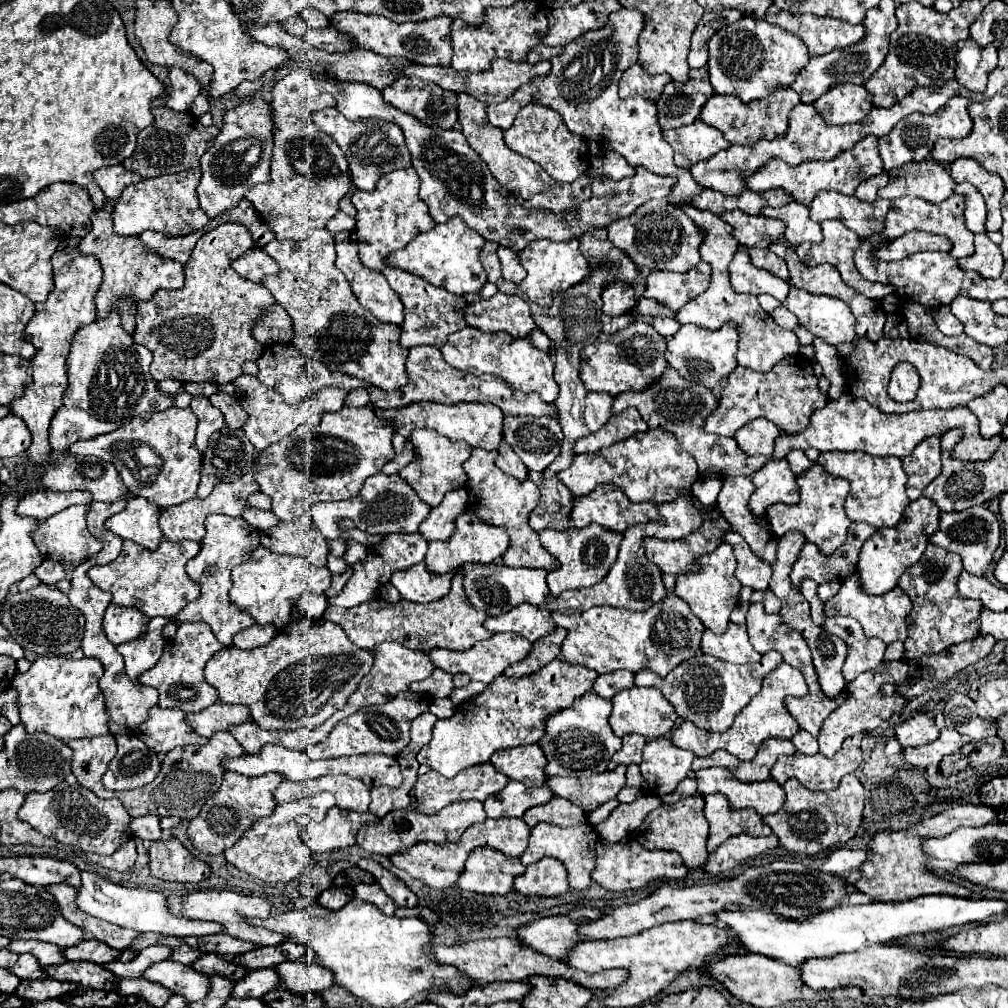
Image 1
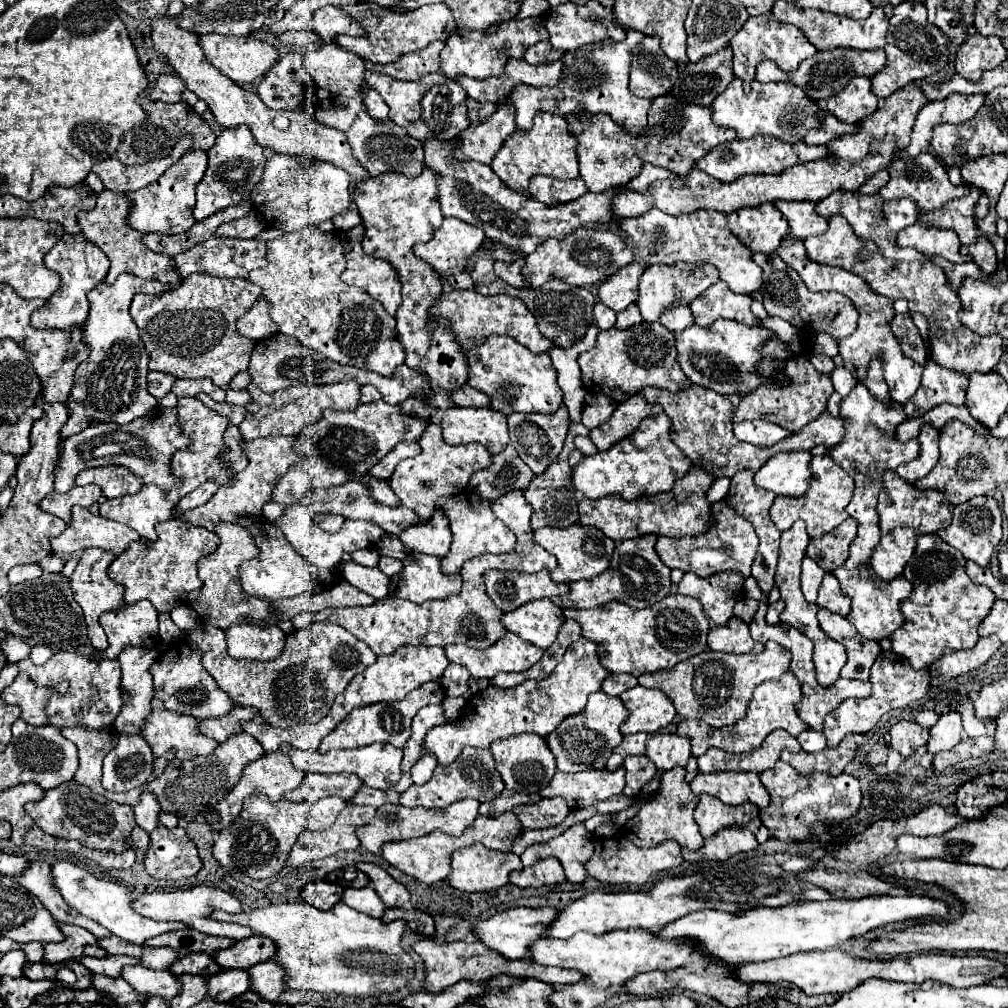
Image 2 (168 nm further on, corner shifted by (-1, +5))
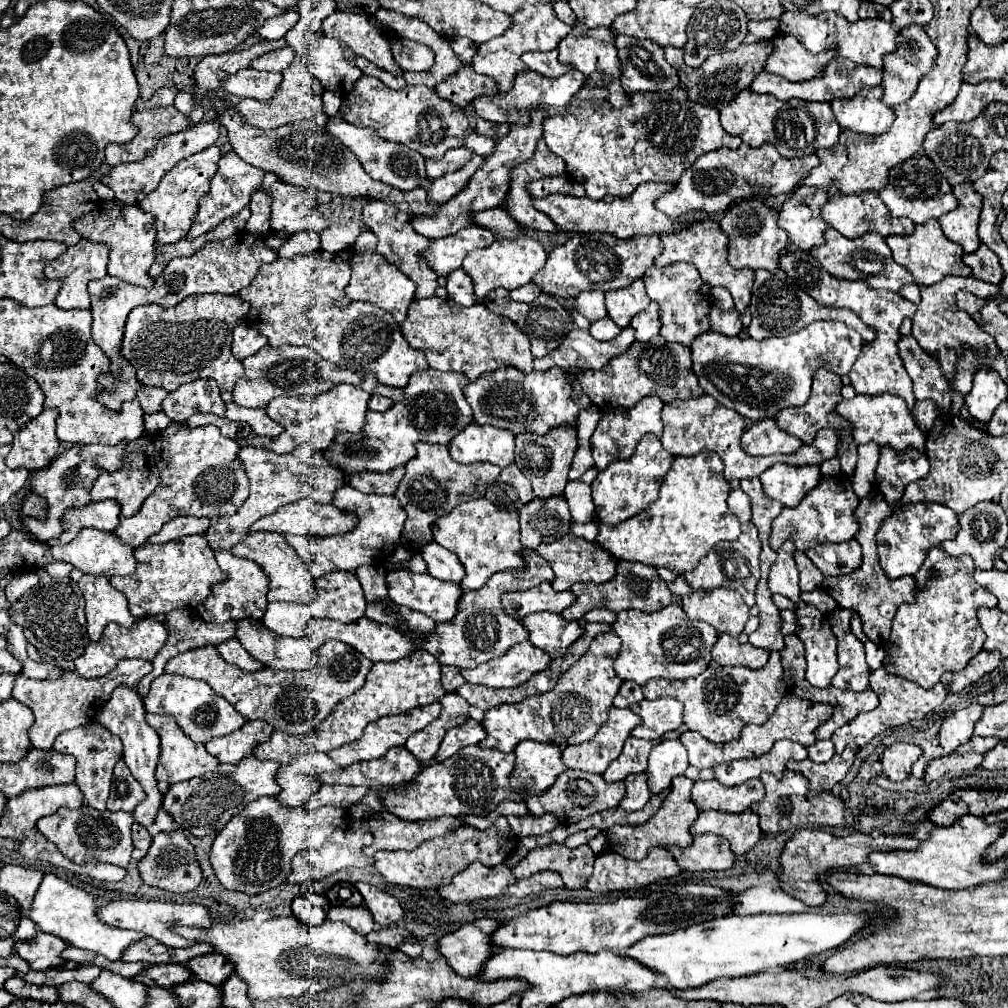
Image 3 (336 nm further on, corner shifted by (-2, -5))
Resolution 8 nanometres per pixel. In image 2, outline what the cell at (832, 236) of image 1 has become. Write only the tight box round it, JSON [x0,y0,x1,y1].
[804,215,1002,373]

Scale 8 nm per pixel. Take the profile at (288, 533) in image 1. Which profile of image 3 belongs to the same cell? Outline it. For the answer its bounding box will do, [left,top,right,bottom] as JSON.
[309,485,407,579]

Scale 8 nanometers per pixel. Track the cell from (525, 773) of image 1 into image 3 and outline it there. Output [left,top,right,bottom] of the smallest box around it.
[511,741,567,799]

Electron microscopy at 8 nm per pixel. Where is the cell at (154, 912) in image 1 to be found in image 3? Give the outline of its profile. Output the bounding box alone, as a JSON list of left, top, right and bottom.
[27,875,141,961]

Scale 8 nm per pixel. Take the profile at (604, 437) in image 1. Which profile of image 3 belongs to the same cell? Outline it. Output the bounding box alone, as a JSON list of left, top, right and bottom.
[591,397,663,471]

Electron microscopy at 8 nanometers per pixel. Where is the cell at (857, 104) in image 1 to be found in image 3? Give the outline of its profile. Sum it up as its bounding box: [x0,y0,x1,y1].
[831,87,895,135]

